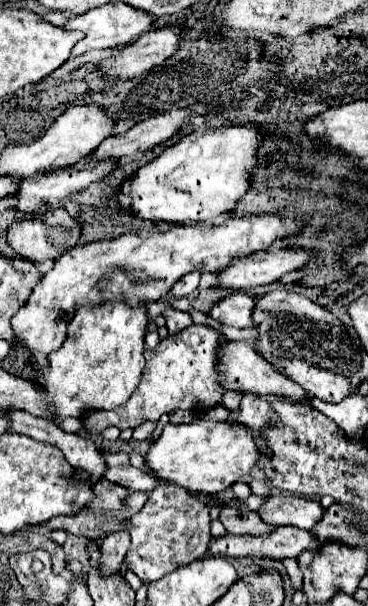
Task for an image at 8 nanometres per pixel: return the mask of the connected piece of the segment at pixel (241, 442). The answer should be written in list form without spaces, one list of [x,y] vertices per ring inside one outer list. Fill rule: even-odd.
[[[194,419],[192,423],[166,425],[162,435],[150,445],[144,461],[160,481],[184,487],[194,495],[214,495],[250,473],[260,453],[252,441],[252,431],[238,423],[212,423]]]

